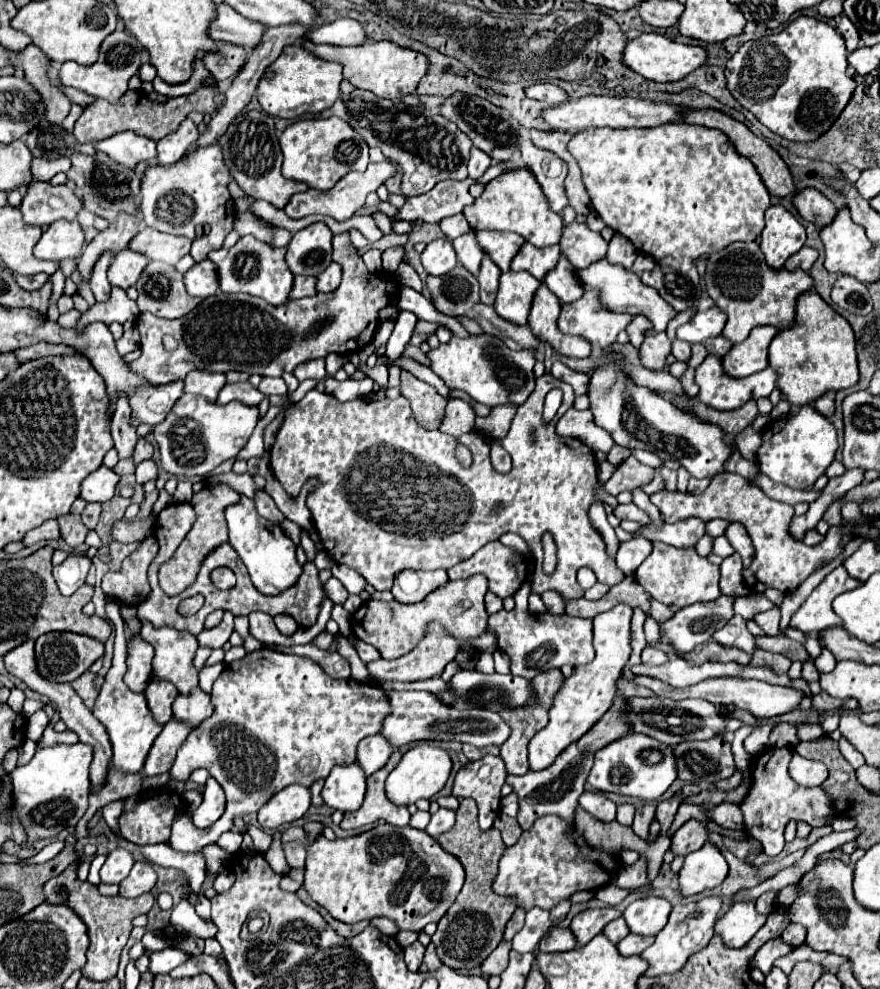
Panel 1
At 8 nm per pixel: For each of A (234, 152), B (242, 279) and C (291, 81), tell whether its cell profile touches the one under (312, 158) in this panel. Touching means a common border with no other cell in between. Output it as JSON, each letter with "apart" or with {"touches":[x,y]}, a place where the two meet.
{"A":{"touches":[281,166]},"B":"apart","C":{"touches":[309,116]}}

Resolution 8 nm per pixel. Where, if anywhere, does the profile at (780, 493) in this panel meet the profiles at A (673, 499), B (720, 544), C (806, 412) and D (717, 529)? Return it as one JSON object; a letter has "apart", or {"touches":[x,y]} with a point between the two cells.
{"A":{"touches":[769,496]},"B":"apart","C":{"touches":[783,484]},"D":"apart"}

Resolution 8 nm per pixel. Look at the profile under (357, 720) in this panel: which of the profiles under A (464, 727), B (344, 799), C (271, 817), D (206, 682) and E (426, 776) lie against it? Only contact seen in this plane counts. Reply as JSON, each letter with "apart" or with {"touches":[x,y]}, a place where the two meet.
{"A":{"touches":[389,710]},"B":{"touches":[339,765]},"C":{"touches":[281,790]},"D":{"touches":[216,679]},"E":"apart"}

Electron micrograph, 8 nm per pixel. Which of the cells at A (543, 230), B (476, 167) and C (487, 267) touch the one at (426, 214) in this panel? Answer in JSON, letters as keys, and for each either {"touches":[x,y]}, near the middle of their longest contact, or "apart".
{"A":{"touches":[500,174]},"B":{"touches":[479,176]},"C":"apart"}

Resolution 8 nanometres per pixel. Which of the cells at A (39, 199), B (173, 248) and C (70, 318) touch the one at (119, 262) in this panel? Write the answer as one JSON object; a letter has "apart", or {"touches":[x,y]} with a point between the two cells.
{"A":"apart","B":{"touches":[139,252]},"C":"apart"}

